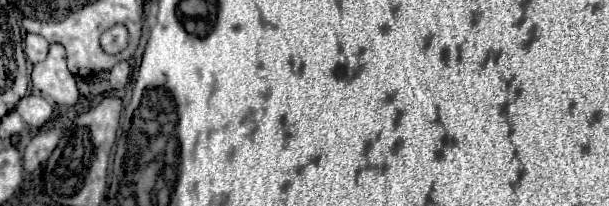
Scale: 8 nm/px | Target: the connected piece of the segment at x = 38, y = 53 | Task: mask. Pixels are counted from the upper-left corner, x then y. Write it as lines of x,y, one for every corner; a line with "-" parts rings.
28,33
26,39
24,39
24,53
26,53
26,57
32,63
44,61
46,59
46,53
48,53
48,47
50,47
50,43
42,35

